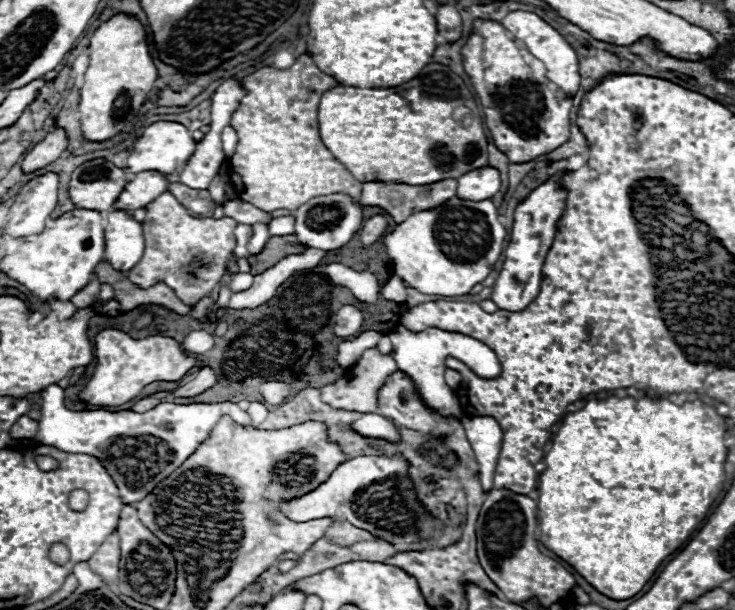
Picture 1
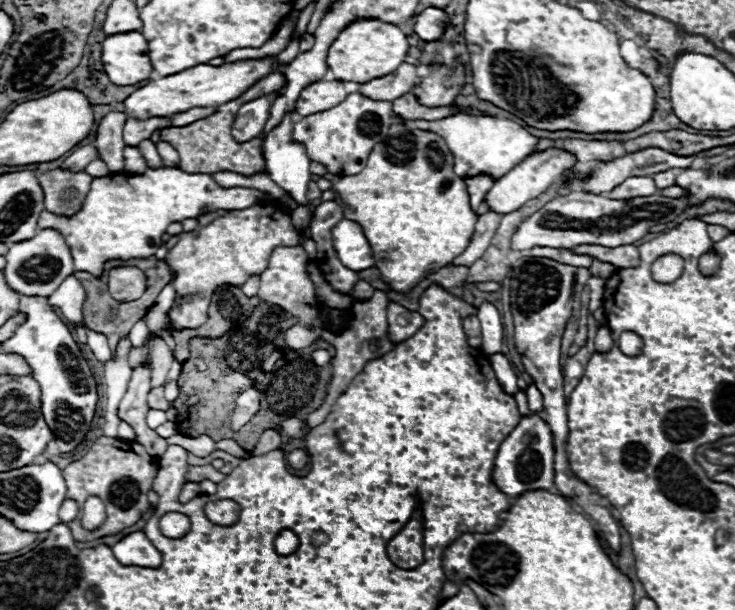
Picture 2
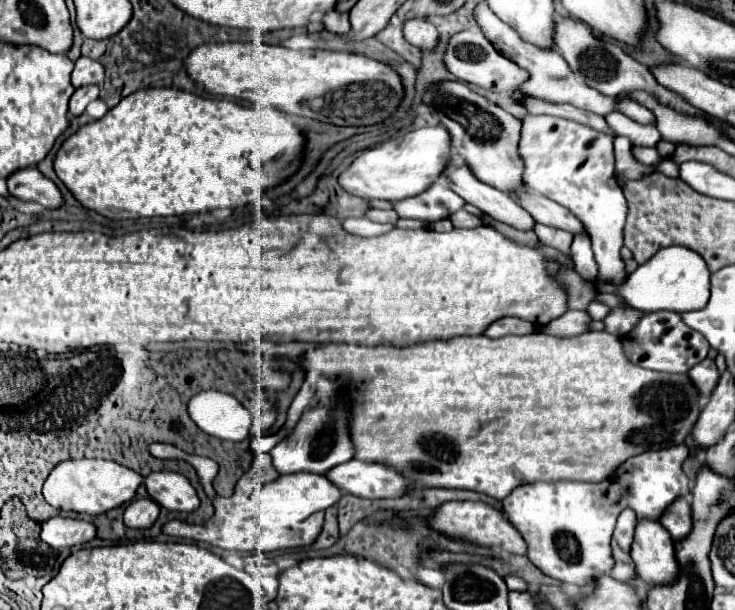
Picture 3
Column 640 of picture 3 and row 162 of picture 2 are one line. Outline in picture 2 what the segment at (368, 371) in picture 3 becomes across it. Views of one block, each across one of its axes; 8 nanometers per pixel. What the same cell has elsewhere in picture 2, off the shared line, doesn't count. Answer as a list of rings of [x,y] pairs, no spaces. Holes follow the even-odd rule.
[[[392,124],[388,136],[378,142],[378,146],[374,146],[368,164],[362,172],[354,176],[326,174],[336,194],[334,200],[344,210],[344,218],[358,222],[364,228],[370,248],[374,250],[374,260],[376,268],[380,270],[380,278],[394,292],[410,292],[412,286],[416,286],[416,282],[424,274],[432,274],[450,264],[456,256],[466,250],[472,240],[478,216],[470,208],[464,180],[456,178],[452,168],[452,154],[440,136],[428,130],[408,128],[406,124]]]

